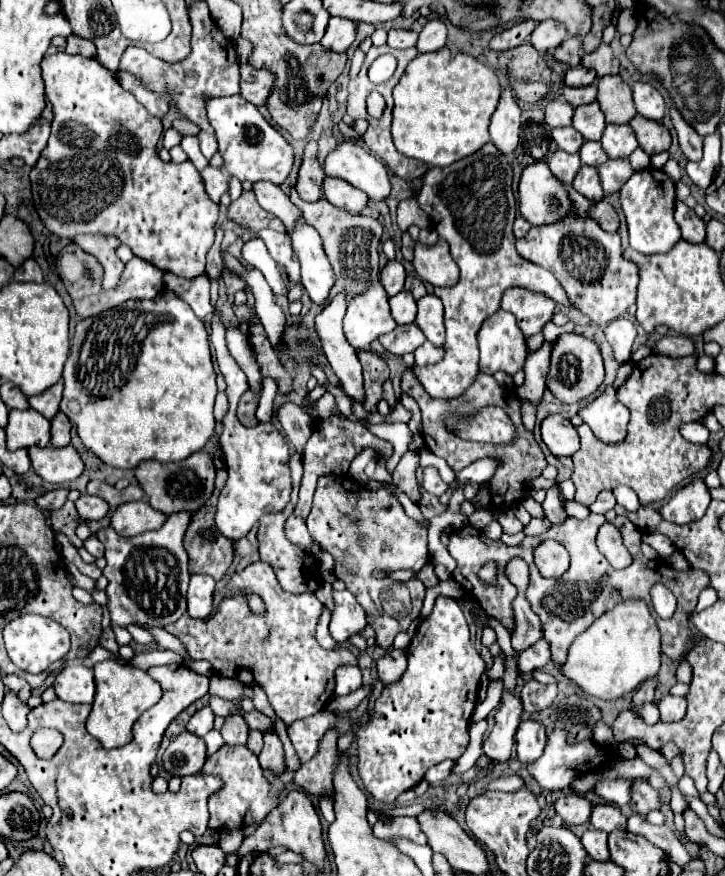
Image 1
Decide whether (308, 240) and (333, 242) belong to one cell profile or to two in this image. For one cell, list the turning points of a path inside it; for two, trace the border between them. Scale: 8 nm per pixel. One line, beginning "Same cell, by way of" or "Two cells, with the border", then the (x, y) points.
Two cells, with the border (303, 217), (308, 224), (316, 228), (322, 239), (324, 252), (328, 257), (328, 262), (332, 265), (332, 270), (335, 272), (335, 282)

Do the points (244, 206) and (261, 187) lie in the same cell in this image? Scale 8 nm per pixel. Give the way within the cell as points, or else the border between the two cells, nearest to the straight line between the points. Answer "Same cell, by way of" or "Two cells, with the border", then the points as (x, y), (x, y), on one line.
Two cells, with the border (253, 190), (258, 204), (264, 210), (280, 218), (286, 227), (287, 233)

